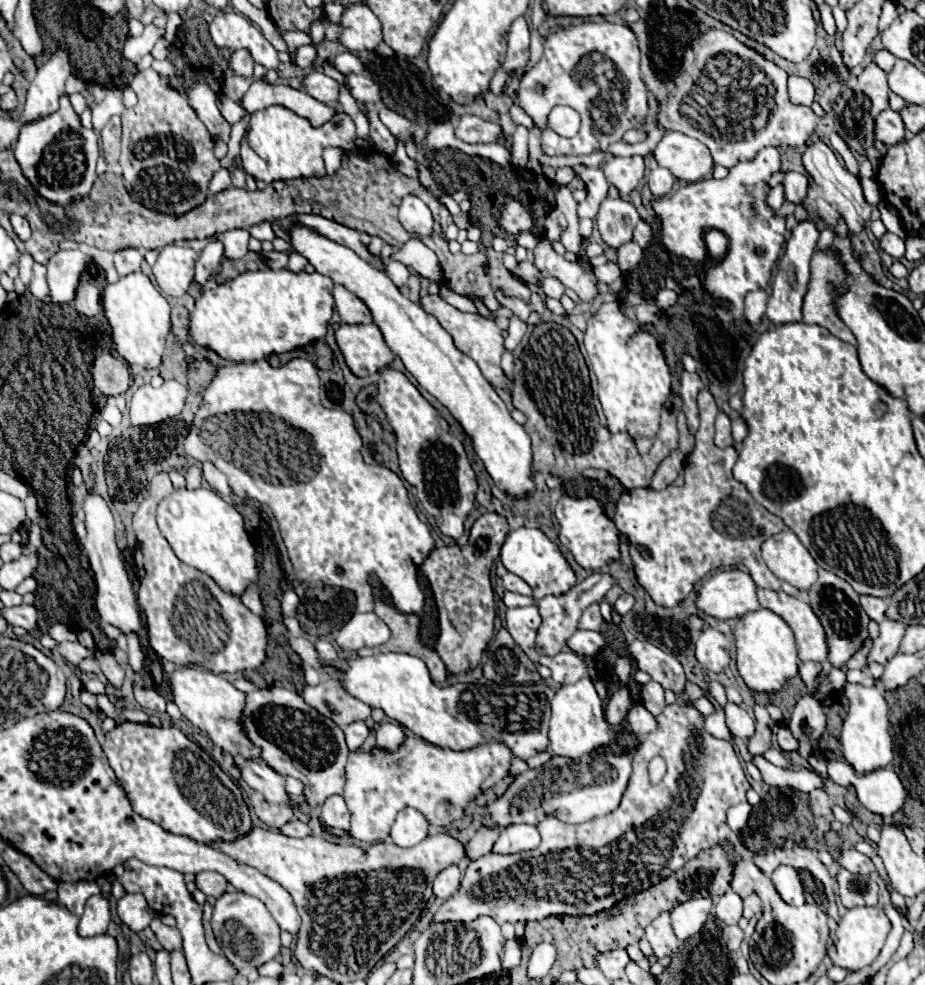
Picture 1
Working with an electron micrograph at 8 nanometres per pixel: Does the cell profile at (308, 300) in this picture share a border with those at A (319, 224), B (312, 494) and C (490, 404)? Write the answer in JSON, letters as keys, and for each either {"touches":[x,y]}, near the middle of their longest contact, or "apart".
{"A":"apart","B":{"touches":[247,361]},"C":{"touches":[324,275]}}

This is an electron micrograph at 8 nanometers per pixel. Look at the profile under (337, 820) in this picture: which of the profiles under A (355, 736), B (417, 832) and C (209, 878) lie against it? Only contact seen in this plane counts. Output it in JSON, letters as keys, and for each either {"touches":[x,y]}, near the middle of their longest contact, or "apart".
{"A":"apart","B":"apart","C":"apart"}

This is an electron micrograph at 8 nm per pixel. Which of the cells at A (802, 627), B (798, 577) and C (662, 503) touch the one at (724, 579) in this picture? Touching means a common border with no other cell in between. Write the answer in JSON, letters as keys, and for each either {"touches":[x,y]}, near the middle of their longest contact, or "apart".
{"A":{"touches":[757,597]},"B":"apart","C":{"touches":[716,570]}}

